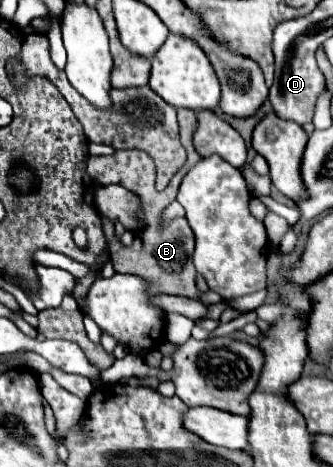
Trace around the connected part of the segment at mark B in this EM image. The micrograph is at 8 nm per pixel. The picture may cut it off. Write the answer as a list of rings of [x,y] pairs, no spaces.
[[[179,109],[177,111],[177,119],[179,119],[179,129],[181,129],[181,141],[183,141],[183,147],[187,149],[187,163],[173,175],[169,185],[157,195],[141,195],[141,187],[137,187],[137,175],[123,177],[121,183],[141,197],[147,221],[145,221],[143,231],[137,235],[139,241],[135,241],[131,247],[121,245],[119,241],[109,241],[109,243],[111,243],[111,261],[113,261],[113,267],[115,267],[117,273],[137,273],[137,275],[153,281],[153,285],[157,285],[157,293],[183,295],[183,297],[195,299],[199,289],[197,289],[197,283],[195,283],[195,275],[197,273],[195,273],[195,267],[191,263],[193,245],[195,245],[191,227],[187,225],[185,219],[175,219],[171,225],[167,225],[167,229],[159,231],[159,213],[161,213],[161,209],[167,207],[175,199],[177,189],[179,189],[185,173],[201,159],[197,155],[197,151],[193,149],[193,133],[197,129],[197,113],[189,111],[189,109]]]

